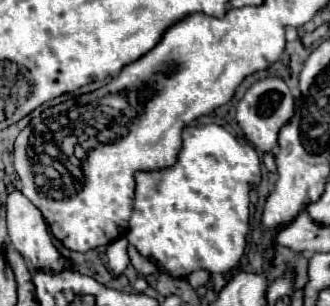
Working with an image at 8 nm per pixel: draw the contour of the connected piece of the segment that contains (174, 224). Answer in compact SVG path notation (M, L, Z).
M217 124L187 126L181 140L183 144L173 166L135 172L135 210L127 240L143 256L153 260L161 272L167 272L173 278L189 276L195 270L207 270L211 274L229 272L239 264L245 252L245 236L249 230L249 186L259 184L261 180L257 152L251 144L239 144L235 136Z

